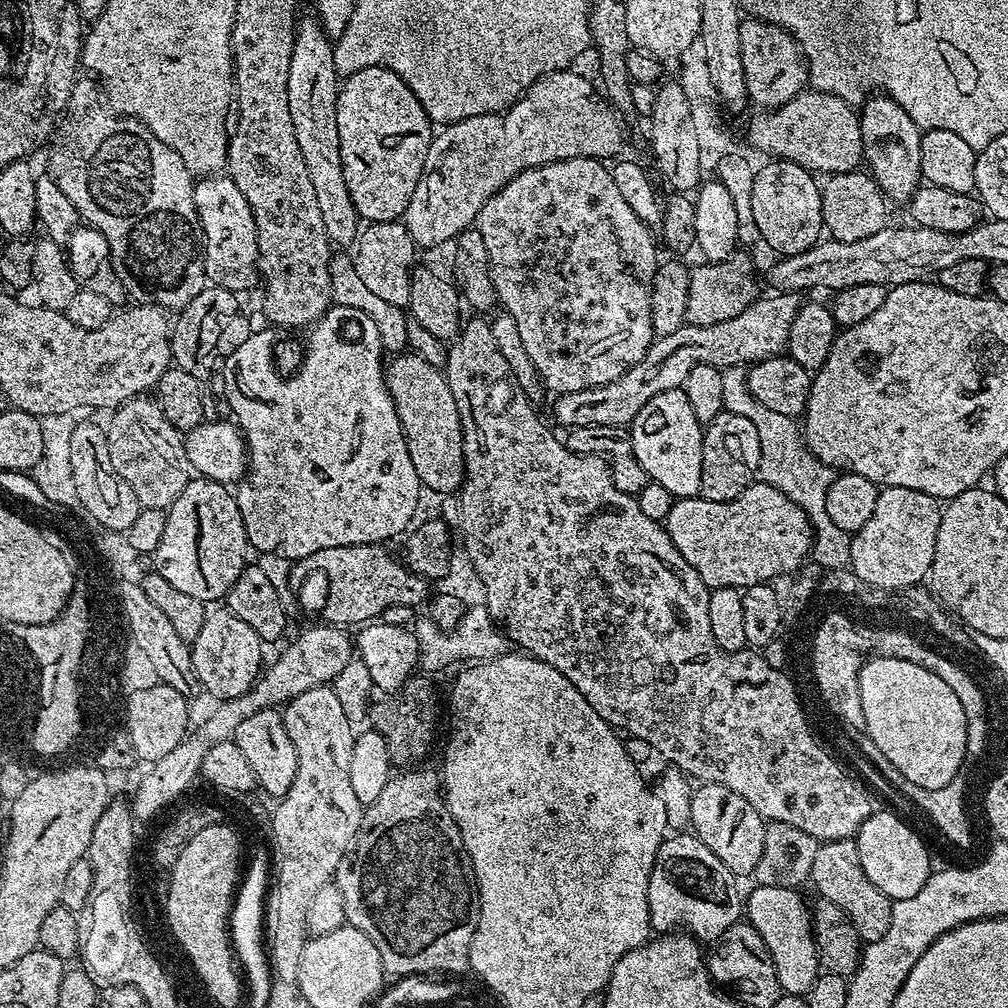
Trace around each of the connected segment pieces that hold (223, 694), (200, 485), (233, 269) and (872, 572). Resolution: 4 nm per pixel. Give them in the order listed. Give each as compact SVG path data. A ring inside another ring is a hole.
M209 611L202 622L202 631L196 640L191 641L190 647L199 687L218 698L232 699L246 694L261 676L261 638L246 626L246 622L242 622L242 618L234 618L232 612Z
M193 478L166 511L166 530L154 553L154 571L190 598L223 601L250 560L246 526L242 526L235 495L217 481Z
M209 174L197 179L194 184L194 202L200 219L200 231L204 241L204 275L215 287L225 288L243 294L247 288L257 287L258 269L256 267L256 227L250 202L242 198L242 190L227 174Z
M902 486L881 487L878 502L874 502L874 514L870 514L862 530L851 533L850 572L857 576L860 584L881 590L911 590L923 585L934 562L934 538L938 534L941 511L941 505L930 494L906 490Z

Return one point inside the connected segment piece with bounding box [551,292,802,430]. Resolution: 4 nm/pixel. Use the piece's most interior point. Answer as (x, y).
(761, 331)

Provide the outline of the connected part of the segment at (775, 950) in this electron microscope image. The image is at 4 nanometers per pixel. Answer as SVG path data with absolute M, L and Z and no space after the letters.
M756 886L753 889L748 896L748 908L746 904L747 923L752 924L758 934L762 934L762 942L766 942L766 950L770 950L781 993L804 996L822 971L816 943L812 937L812 914L809 905L804 905L803 898L799 896L801 893L795 888Z

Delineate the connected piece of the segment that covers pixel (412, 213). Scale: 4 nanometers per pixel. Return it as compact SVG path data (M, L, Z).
M572 71L551 72L538 78L519 100L503 112L462 118L453 124L443 125L433 135L426 154L424 173L418 186L414 186L410 206L406 206L402 217L406 230L417 246L421 249L432 248L447 240L448 243L455 241L461 232L477 223L482 206L486 206L488 199L527 168L537 168L566 158L609 158L617 155L615 152L624 144L621 113L603 95L592 96L591 82L582 73Z

